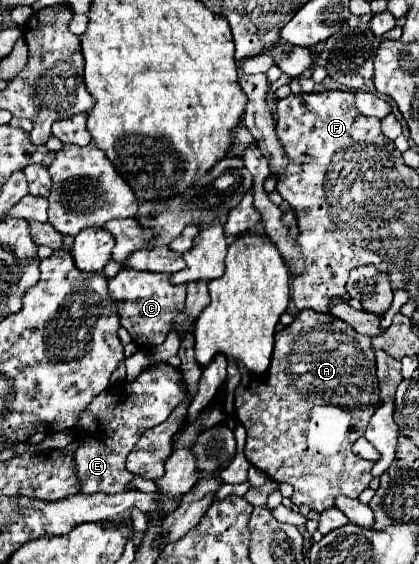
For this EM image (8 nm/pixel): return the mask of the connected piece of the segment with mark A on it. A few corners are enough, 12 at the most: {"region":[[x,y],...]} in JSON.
{"region":[[301,309],[235,391],[245,457],[321,513],[357,499],[371,337]]}

